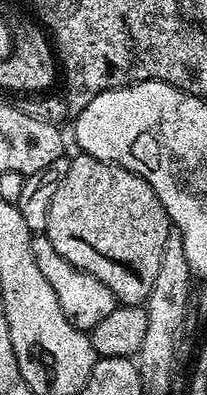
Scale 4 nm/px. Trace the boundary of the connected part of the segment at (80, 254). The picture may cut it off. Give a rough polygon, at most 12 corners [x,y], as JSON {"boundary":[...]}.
{"boundary":[[77,154],[44,236],[144,305],[171,229],[139,174]]}

